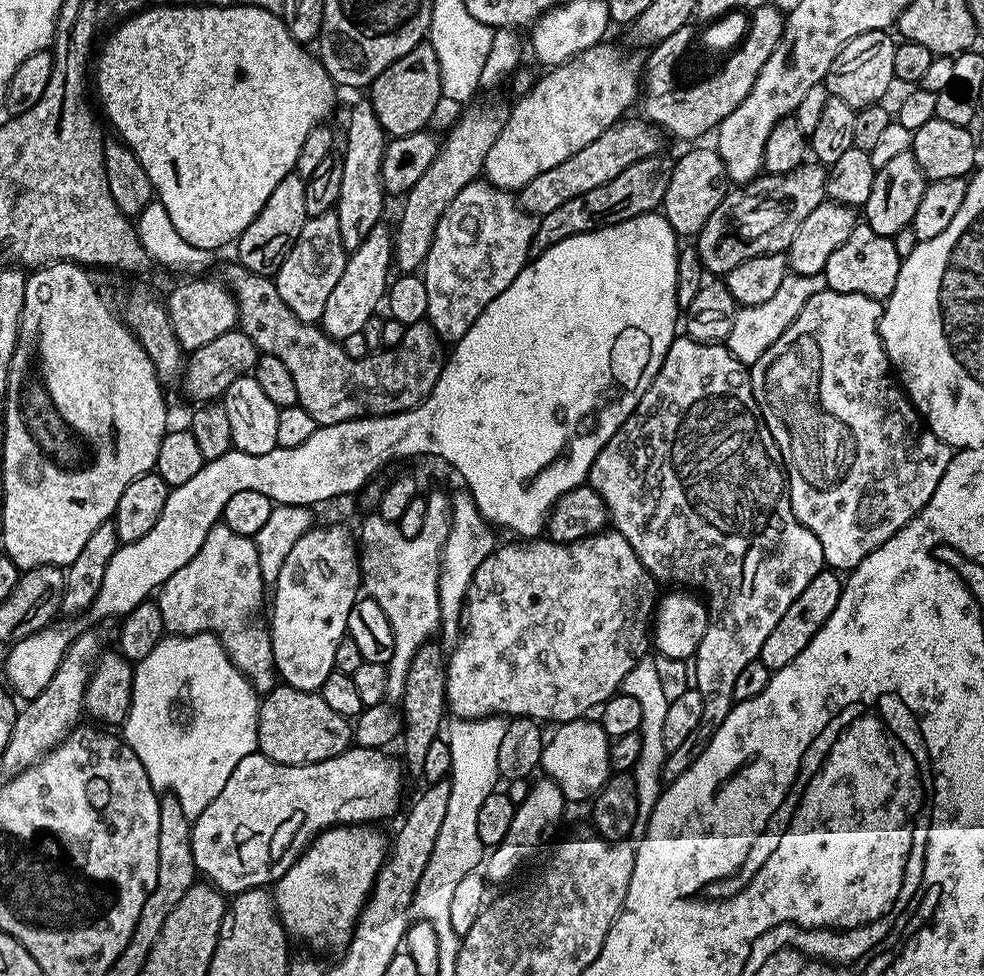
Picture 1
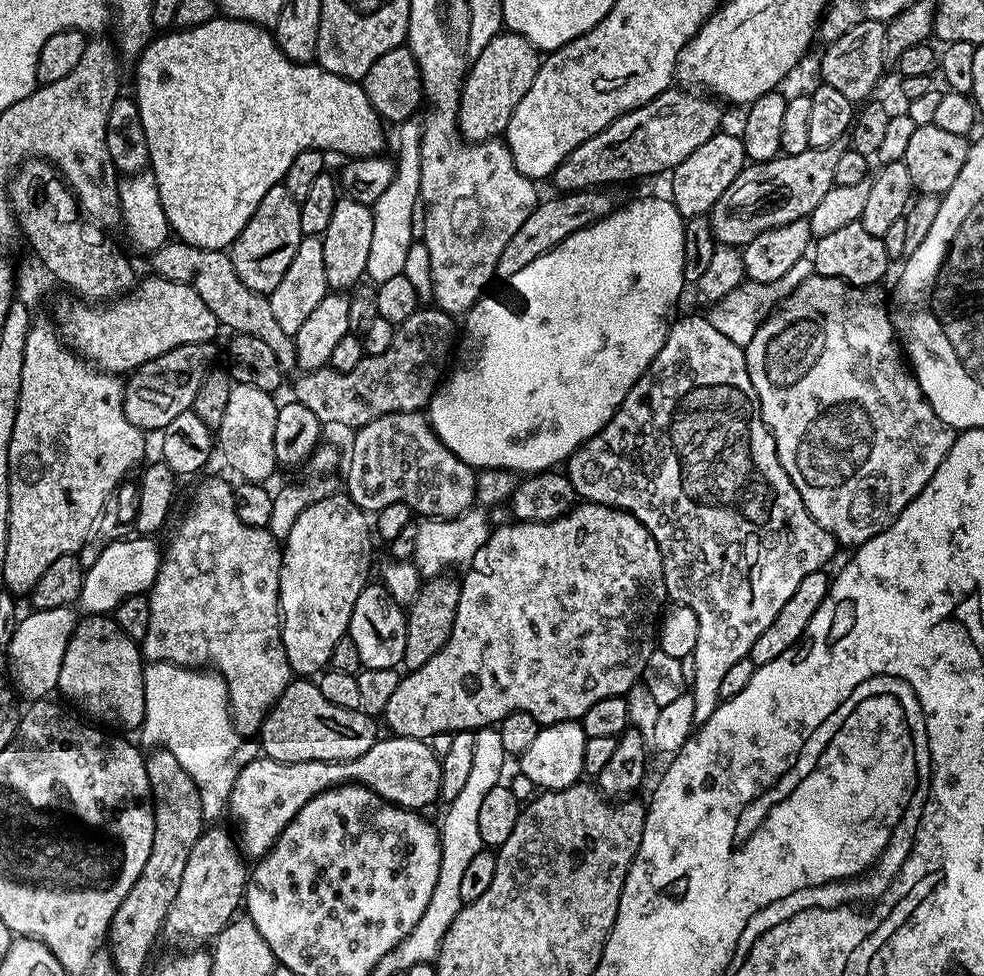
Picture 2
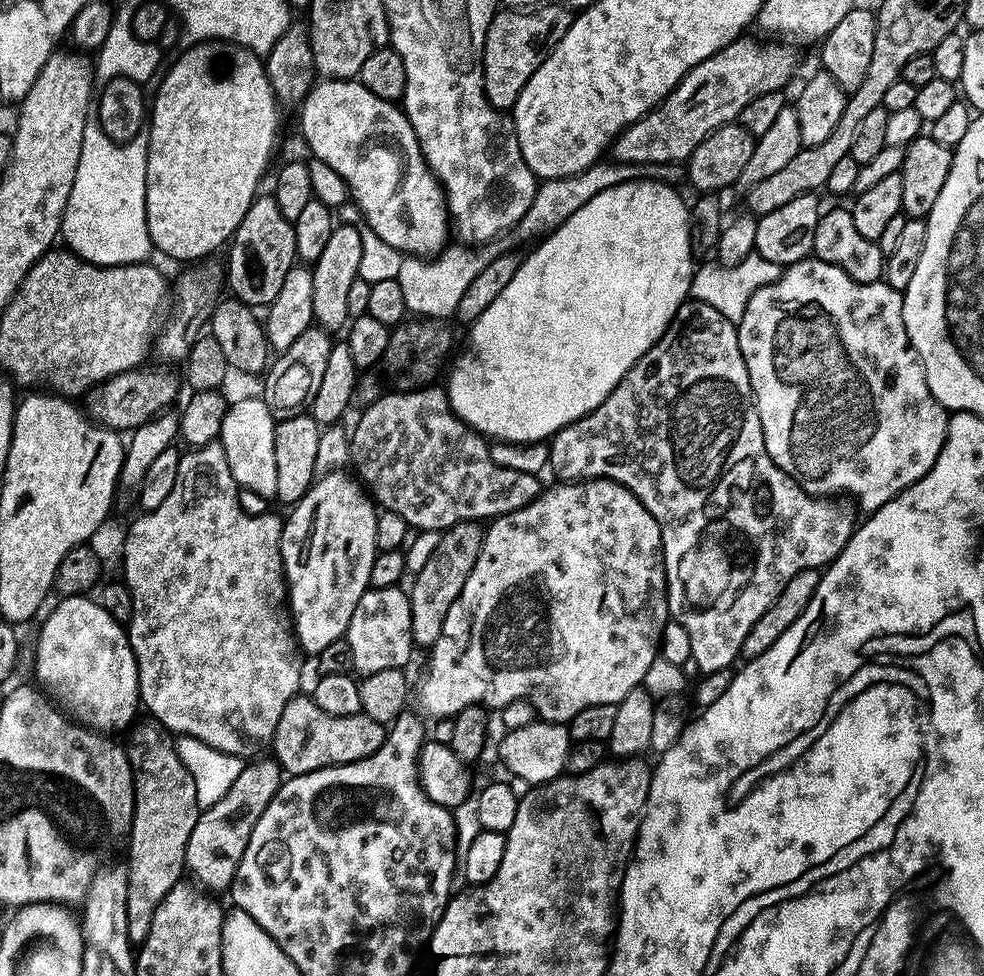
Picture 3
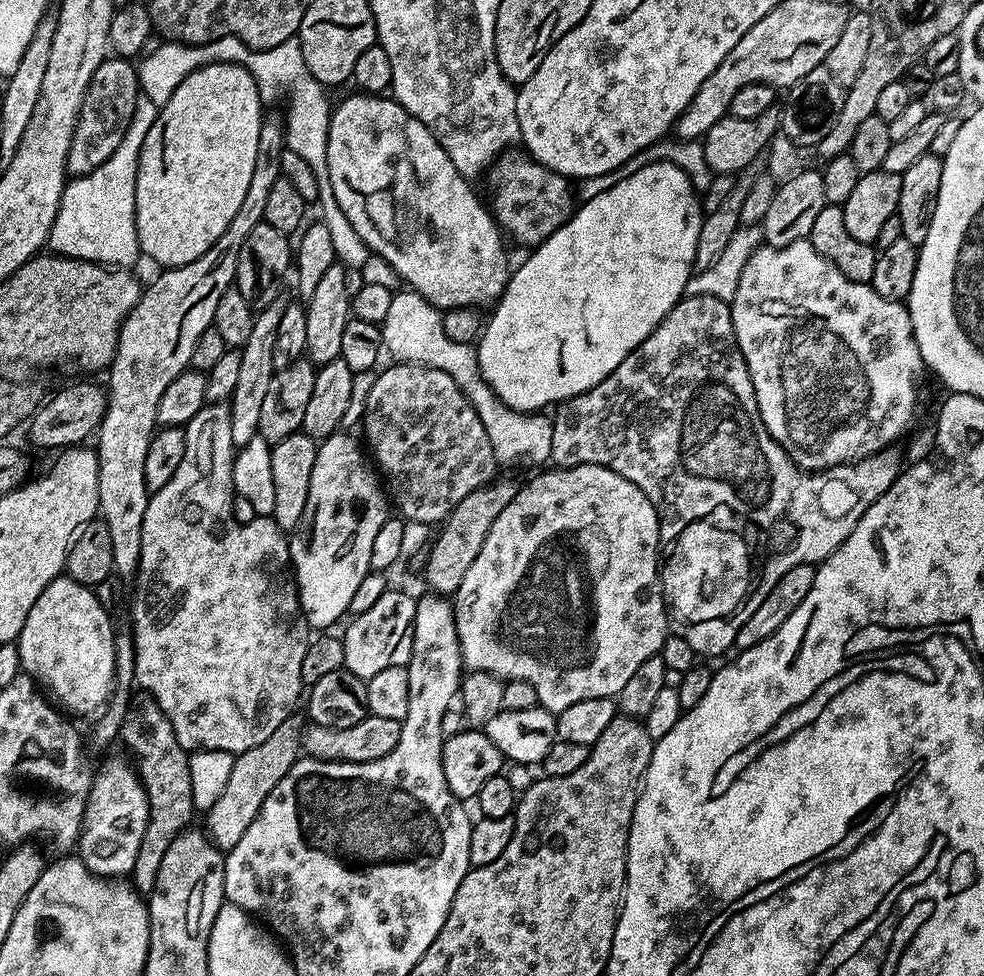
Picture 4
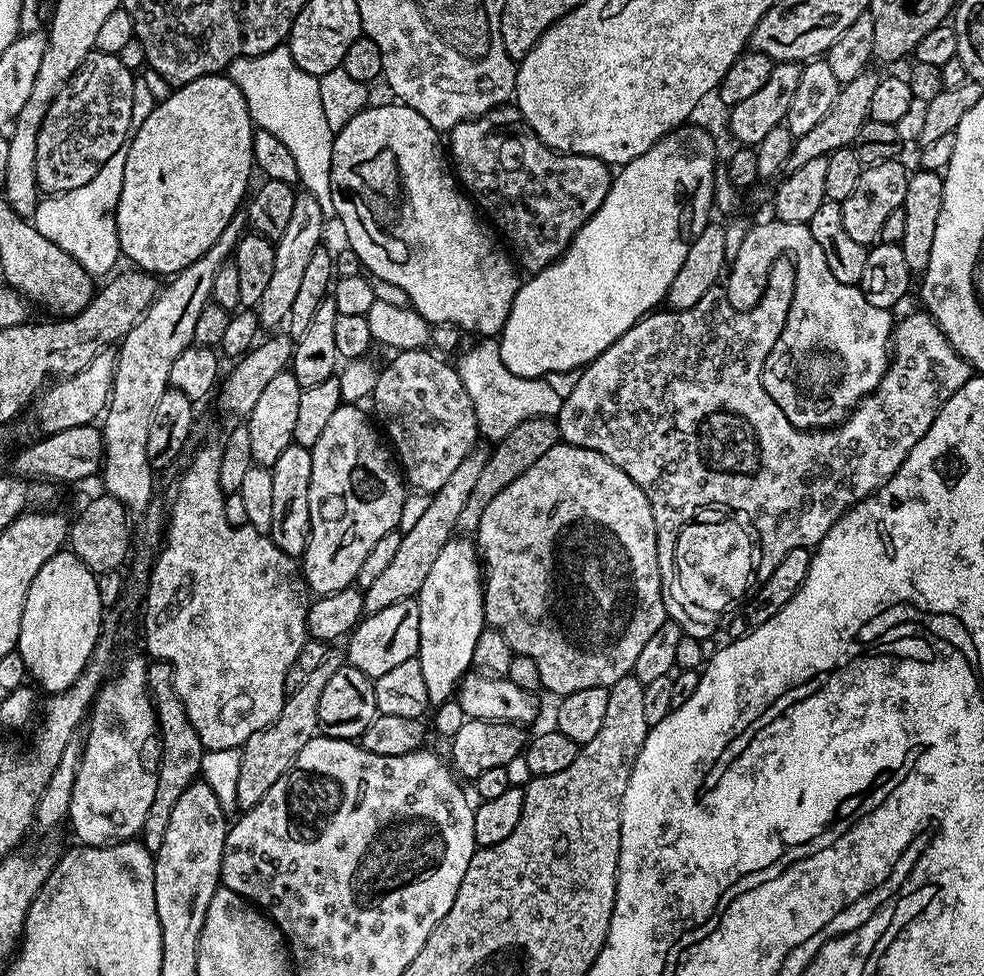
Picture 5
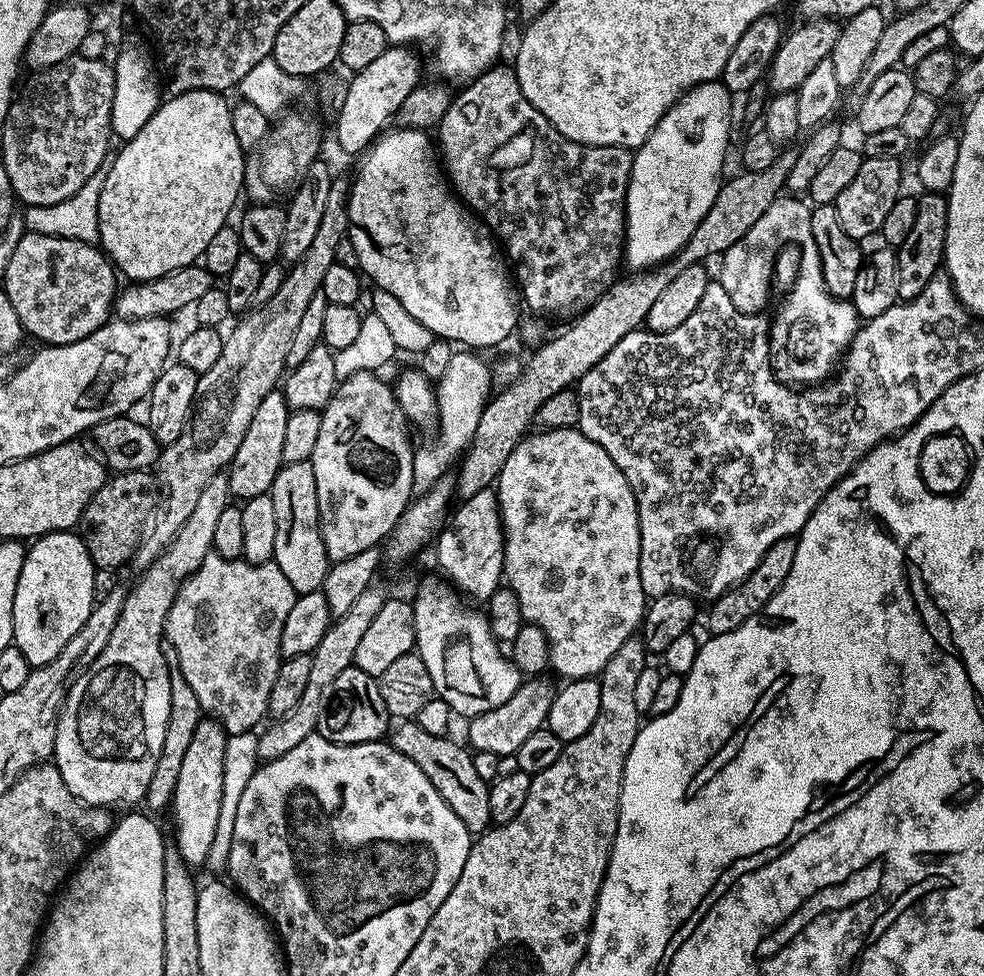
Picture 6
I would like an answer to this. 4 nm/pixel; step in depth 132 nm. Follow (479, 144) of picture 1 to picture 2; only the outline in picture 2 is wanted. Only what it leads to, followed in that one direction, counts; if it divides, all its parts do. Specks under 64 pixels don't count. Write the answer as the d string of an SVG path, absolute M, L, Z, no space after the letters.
M503 30L491 38L486 48L471 61L464 78L458 112L460 135L474 144L503 137L518 102L522 102L522 94L530 90L541 63L541 53L519 32Z

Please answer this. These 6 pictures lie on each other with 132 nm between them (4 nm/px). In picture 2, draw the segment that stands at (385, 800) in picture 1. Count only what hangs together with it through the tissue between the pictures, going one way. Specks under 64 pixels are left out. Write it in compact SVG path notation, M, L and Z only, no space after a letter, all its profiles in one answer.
M391 734L377 739L374 746L370 746L370 750L366 750L366 754L362 754L362 758L354 758L353 760L347 760L346 762L278 762L277 760L270 760L267 758L257 758L249 762L247 766L242 770L242 774L238 774L238 782L234 782L234 790L230 794L228 799L227 811L232 812L232 816L236 819L235 831L238 833L238 843L240 845L240 851L245 857L248 858L263 858L268 851L274 846L274 842L282 834L282 830L286 830L286 826L294 818L294 814L298 814L298 810L302 810L302 806L306 806L306 802L310 802L310 798L314 798L318 794L322 794L327 788L337 788L339 784L361 784L366 786L374 794L378 794L383 800L389 800L391 804L396 805L398 808L410 808L413 810L424 810L427 804L437 803L440 800L440 783L442 782L442 770L440 769L440 757L434 754L431 743L415 740L414 738L406 738L405 736L393 736Z

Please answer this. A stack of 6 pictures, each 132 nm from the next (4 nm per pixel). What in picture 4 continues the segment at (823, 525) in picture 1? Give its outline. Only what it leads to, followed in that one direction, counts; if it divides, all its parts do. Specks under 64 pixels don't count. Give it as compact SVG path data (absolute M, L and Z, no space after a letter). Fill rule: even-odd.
M807 239L781 248L761 246L754 250L750 262L742 266L742 278L738 278L738 290L734 290L734 298L730 305L734 334L741 354L749 366L762 422L772 437L788 451L788 456L798 467L819 470L861 460L864 456L873 456L875 452L883 452L885 448L893 447L897 443L895 440L900 440L907 434L908 427L916 416L916 375L922 372L922 361L920 347L916 345L914 338L910 314L901 301L882 298L882 294L874 291L871 284L859 284L846 278L829 260L822 258L822 254L814 250L811 239ZM812 352L828 352L828 356L809 356Z

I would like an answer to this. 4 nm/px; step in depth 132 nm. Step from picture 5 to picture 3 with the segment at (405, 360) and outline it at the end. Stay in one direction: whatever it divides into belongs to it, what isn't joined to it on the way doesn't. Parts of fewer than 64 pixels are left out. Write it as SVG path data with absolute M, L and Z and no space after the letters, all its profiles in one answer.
M425 386L423 388L414 388L411 390L388 390L380 395L373 404L367 405L363 409L364 413L360 416L360 421L356 424L356 429L350 432L350 468L358 477L361 484L364 485L369 496L383 511L402 514L406 518L409 529L419 530L421 532L443 532L444 529L455 524L466 524L469 522L488 522L498 516L505 516L514 510L522 510L534 498L539 496L542 491L541 477L530 473L522 473L521 470L512 470L496 465L491 457L490 444L480 433L475 432L466 422L462 422L454 414L454 410L448 401L448 393L443 387Z

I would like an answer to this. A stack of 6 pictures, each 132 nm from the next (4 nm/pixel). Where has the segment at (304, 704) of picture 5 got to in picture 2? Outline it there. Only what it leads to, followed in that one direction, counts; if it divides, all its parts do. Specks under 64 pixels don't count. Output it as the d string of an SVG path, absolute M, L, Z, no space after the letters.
M205 827L204 833L194 842L194 850L190 850L190 859L186 862L186 871L182 873L182 886L178 886L178 898L174 898L174 906L170 906L170 914L164 923L163 939L176 946L204 946L204 943L215 941L216 935L228 925L241 911L244 902L244 888L250 875L249 865L240 851L237 837L224 828Z

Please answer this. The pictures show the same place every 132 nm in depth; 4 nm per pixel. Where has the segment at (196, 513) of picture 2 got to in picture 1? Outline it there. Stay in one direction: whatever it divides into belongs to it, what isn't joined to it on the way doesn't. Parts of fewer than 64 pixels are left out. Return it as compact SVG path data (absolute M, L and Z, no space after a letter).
M217 522L210 530L210 534L206 534L206 538L202 542L202 550L198 550L198 554L194 554L194 558L190 558L190 562L186 562L186 566L182 566L182 570L170 574L168 581L158 590L158 603L162 610L165 629L178 636L215 632L236 669L251 680L257 693L267 694L277 687L278 677L269 625L265 621L263 624L256 617L260 612L260 607L263 604L265 607L266 604L264 587L266 587L266 581L262 574L262 566L258 562L255 539L251 536L234 534L234 530L230 530L230 526Z

